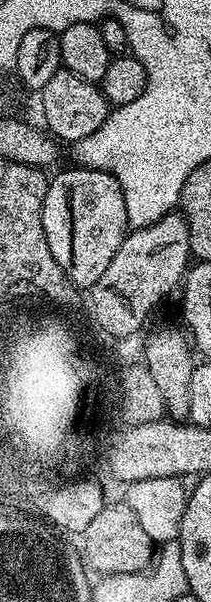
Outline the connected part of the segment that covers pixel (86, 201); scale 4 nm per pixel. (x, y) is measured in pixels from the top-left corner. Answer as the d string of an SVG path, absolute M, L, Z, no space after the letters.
M70 165L67 171L60 172L55 179L53 176L47 182L42 220L48 249L52 249L52 257L56 257L60 269L75 288L89 289L96 281L100 281L104 269L108 269L112 257L116 257L116 249L120 249L128 234L124 193L120 189L120 181L116 181L116 177L107 171Z

